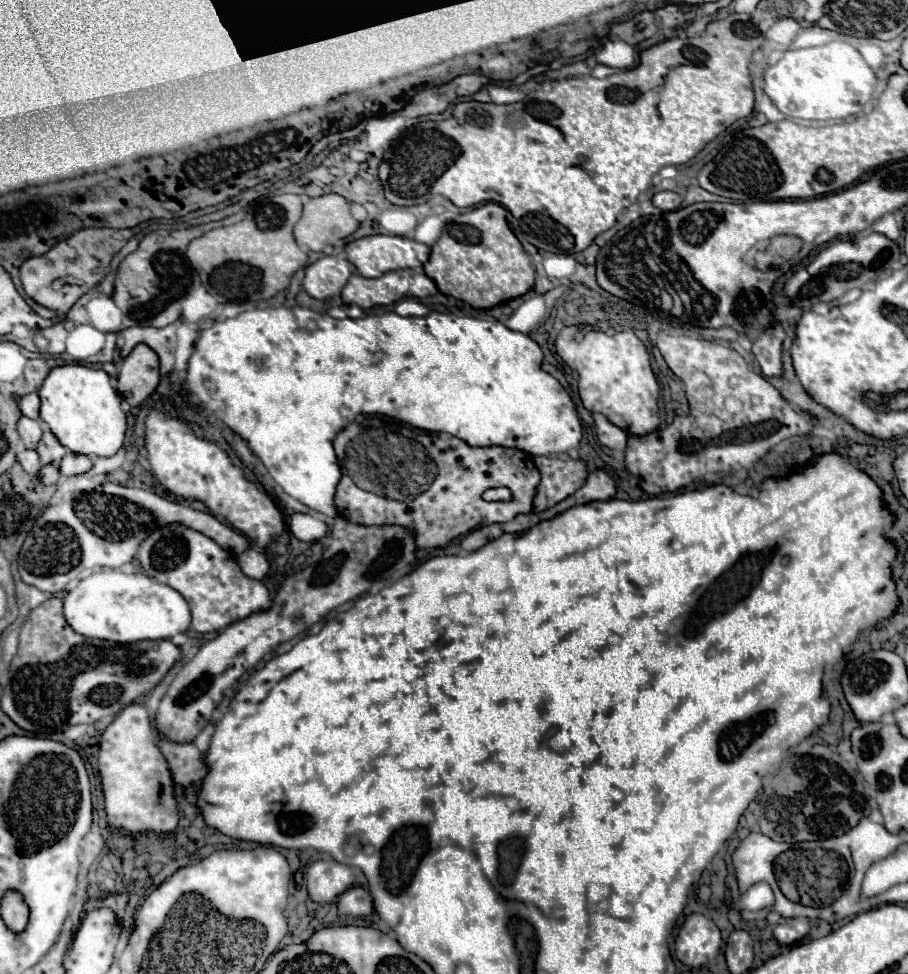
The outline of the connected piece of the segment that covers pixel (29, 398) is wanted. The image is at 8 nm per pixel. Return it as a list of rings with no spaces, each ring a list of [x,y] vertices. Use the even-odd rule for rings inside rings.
[[[28,393],[24,397],[18,399],[18,407],[22,411],[22,415],[30,417],[30,419],[38,419],[38,411],[40,411],[40,399],[36,393]]]

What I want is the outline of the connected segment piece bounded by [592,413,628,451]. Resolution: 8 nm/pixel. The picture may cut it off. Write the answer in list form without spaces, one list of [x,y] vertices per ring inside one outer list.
[[[594,413],[592,415],[594,423],[596,423],[596,435],[598,435],[598,441],[610,449],[618,449],[618,451],[624,451],[626,447],[626,441],[628,441],[628,435],[616,427],[614,423],[610,423],[602,413]]]

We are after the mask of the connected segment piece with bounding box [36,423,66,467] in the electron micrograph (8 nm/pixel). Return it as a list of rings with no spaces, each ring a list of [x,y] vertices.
[[[42,423],[42,431],[44,431],[44,435],[42,435],[42,441],[38,443],[38,449],[36,449],[40,455],[40,461],[42,461],[42,465],[58,467],[62,457],[66,455],[66,449],[56,441],[56,437],[52,437],[50,429],[44,423]]]

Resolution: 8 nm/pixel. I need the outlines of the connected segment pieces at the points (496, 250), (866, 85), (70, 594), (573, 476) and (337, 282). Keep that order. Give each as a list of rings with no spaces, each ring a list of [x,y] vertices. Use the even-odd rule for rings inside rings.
[[[484,203],[468,213],[456,215],[436,245],[432,245],[424,271],[444,295],[462,299],[476,309],[488,309],[516,299],[534,287],[534,267],[522,243],[510,231],[506,211],[498,203]]]
[[[846,41],[786,51],[784,57],[764,73],[764,93],[772,99],[778,111],[790,119],[832,121],[854,117],[872,99],[874,87],[874,71]]]
[[[98,567],[80,571],[64,591],[58,593],[63,602],[64,617],[76,633],[116,643],[132,643],[144,639],[172,639],[176,633],[190,627],[188,603],[172,587],[156,583],[144,573],[126,575],[116,569],[98,573],[96,570]]]
[[[534,457],[534,463],[542,475],[532,503],[534,513],[542,513],[566,499],[580,489],[588,477],[588,467],[582,459],[562,461],[558,457]]]
[[[322,257],[306,267],[304,289],[310,297],[328,299],[342,291],[352,275],[352,265],[346,259]]]

